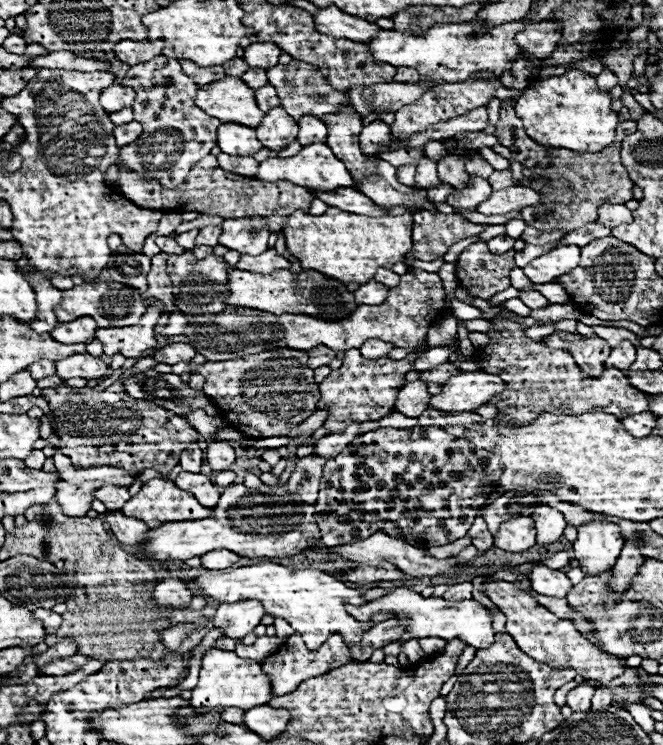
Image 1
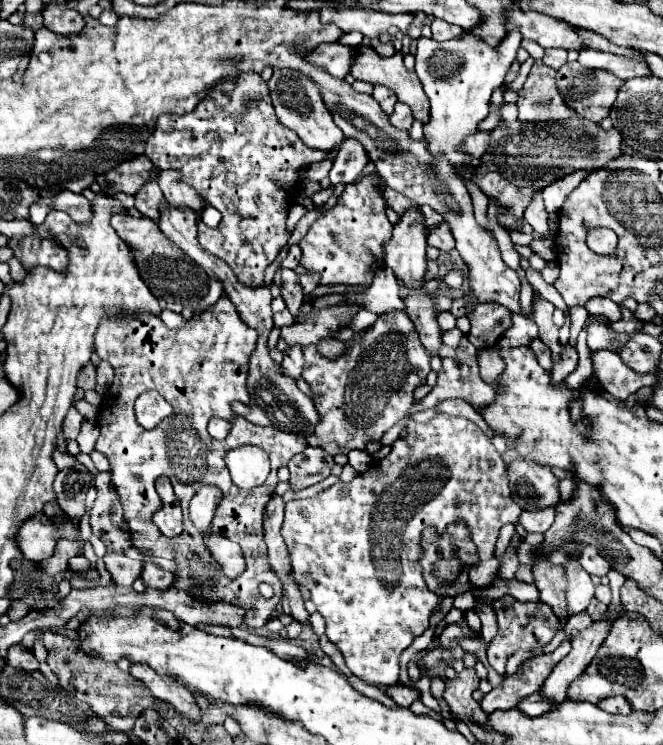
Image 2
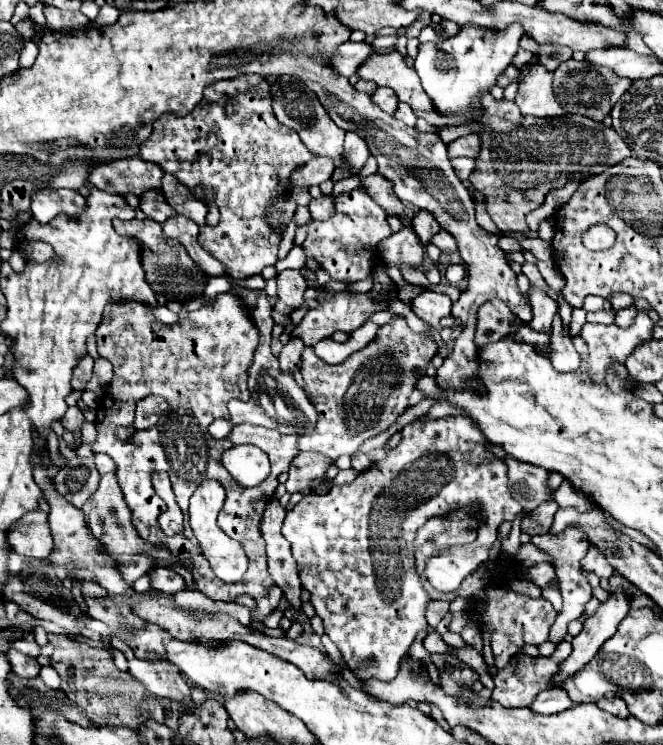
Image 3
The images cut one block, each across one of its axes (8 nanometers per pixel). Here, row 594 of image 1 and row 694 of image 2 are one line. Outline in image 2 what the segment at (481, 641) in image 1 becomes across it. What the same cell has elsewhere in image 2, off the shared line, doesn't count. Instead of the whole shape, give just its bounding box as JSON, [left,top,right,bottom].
[386,682,420,706]

